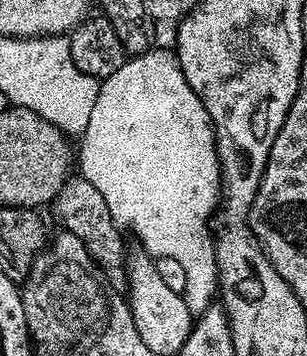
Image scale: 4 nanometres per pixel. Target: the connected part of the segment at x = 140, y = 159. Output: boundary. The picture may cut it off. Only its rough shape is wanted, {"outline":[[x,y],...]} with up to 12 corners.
{"outline":[[178,55],[102,79],[77,168],[154,259],[221,196]]}

